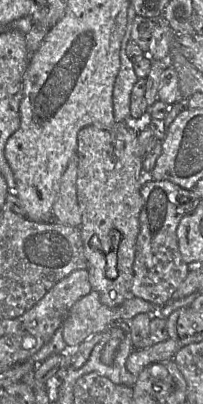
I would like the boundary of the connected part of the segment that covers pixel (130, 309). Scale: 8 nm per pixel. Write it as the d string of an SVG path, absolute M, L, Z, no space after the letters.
M91 290L70 308L61 326L63 339L67 346L78 346L90 336L108 330L113 324L126 323L139 313L155 314L157 308L154 304L138 297L128 297L119 306L108 307L101 303L99 294Z

